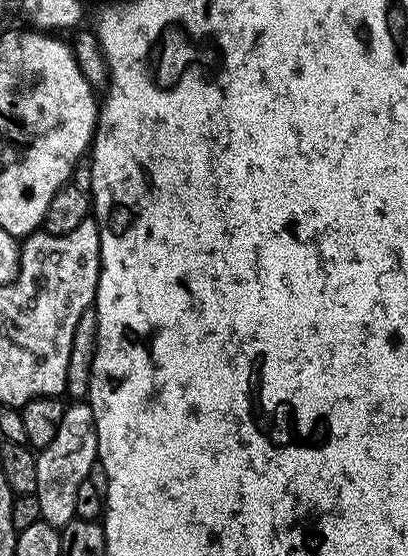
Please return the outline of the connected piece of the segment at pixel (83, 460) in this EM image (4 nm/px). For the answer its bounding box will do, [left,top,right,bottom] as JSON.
[35,399,98,527]

